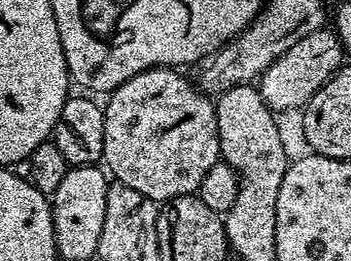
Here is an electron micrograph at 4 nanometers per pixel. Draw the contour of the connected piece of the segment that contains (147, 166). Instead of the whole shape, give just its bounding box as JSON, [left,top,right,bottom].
[103,67,221,202]

